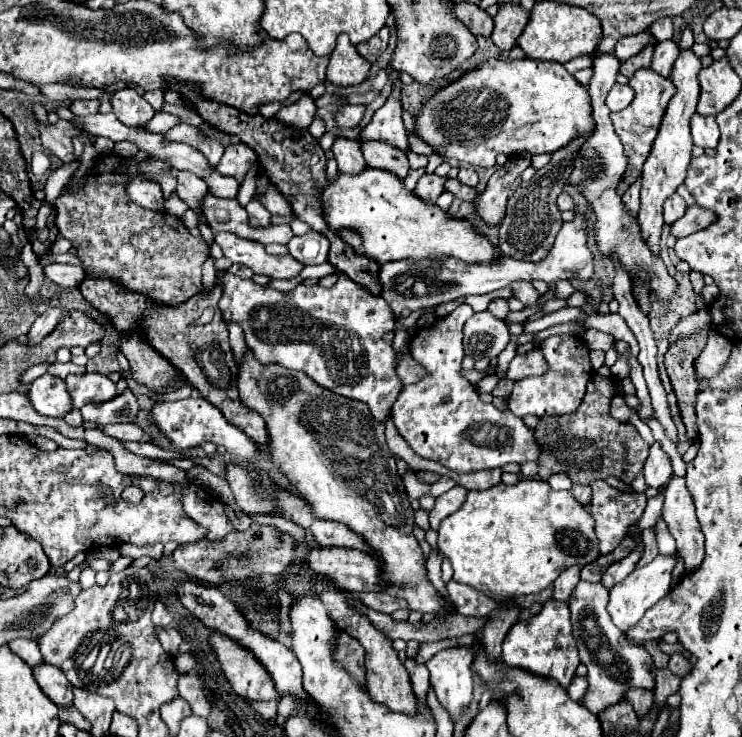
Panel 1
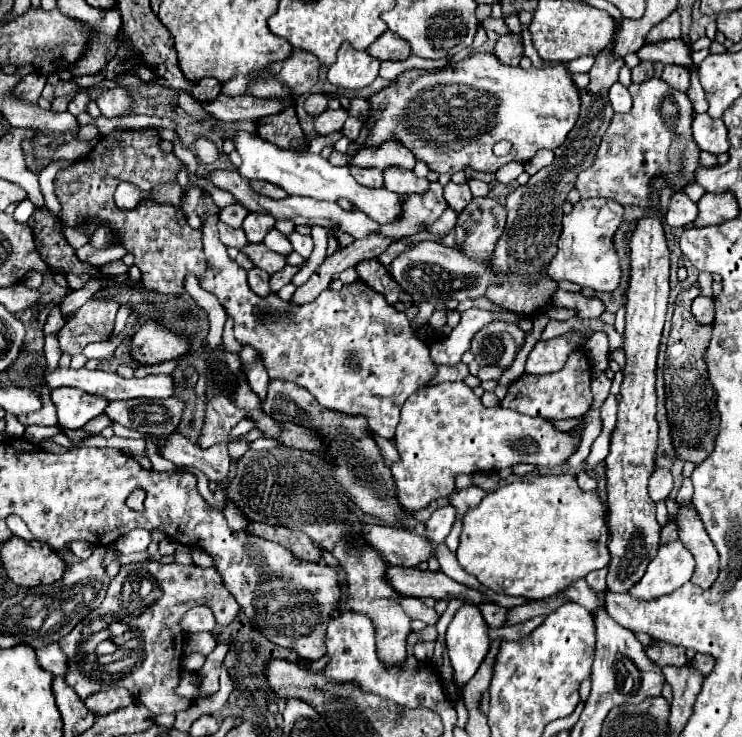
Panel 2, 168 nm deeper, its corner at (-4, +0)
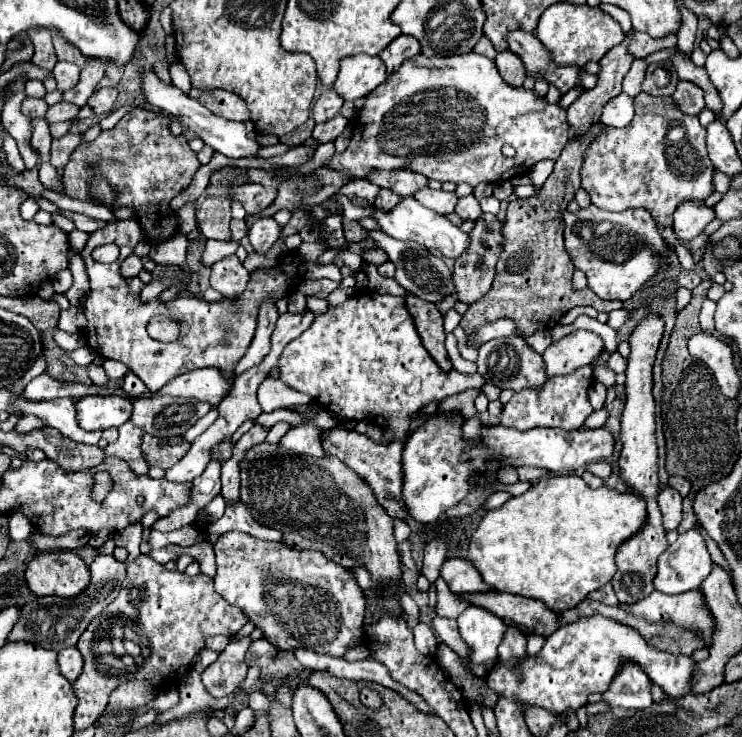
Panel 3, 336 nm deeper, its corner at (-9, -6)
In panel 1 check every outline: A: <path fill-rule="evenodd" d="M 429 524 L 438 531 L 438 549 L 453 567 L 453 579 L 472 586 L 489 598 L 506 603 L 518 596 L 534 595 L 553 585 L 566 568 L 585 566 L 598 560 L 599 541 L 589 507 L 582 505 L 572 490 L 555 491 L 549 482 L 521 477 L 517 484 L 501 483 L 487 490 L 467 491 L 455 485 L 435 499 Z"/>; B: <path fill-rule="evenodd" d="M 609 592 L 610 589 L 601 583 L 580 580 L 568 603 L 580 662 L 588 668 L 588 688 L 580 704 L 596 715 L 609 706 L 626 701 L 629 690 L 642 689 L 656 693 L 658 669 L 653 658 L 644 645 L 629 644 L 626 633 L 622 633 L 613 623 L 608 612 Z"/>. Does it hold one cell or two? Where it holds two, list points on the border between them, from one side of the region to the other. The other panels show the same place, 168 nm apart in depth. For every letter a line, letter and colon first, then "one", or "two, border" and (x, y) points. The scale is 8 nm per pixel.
A: two, border (467, 491), (465, 499), (460, 506), (440, 523), (438, 530)
B: one

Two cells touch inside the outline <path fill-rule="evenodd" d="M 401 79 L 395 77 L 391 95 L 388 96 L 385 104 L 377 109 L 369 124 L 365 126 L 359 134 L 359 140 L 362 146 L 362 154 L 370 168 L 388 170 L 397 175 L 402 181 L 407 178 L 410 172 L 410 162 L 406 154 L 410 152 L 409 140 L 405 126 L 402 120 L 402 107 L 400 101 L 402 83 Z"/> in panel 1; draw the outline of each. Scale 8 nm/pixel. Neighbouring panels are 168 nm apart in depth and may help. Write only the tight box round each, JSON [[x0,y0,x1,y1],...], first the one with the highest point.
[[359,77,410,155],[361,141,410,181]]

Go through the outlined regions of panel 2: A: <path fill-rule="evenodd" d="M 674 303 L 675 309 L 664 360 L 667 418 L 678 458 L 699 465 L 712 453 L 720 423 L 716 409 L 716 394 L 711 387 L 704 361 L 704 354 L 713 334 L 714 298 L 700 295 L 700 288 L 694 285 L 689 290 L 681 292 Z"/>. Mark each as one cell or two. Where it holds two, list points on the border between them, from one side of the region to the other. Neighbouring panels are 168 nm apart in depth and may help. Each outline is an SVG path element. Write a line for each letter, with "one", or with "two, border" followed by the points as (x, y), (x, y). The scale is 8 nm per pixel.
A: two, border (700, 295), (690, 303), (690, 312), (700, 323), (711, 325)

